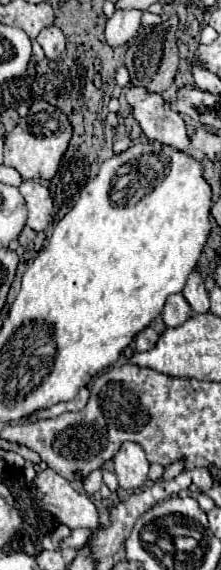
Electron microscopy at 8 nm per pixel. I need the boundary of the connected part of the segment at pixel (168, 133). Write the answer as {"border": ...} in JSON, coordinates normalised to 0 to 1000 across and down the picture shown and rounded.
{"border":[[[602,151],[575,161],[575,179],[602,189],[602,204],[629,214],[647,235],[683,249],[729,249],[810,263],[855,260],[855,235],[837,211],[810,196],[774,193],[729,165],[674,165],[656,154]]]}

